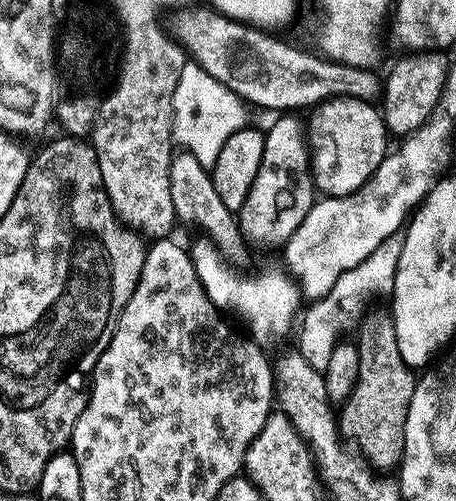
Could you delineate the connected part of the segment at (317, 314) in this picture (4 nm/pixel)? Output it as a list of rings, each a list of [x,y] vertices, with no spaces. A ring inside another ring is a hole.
[[[398,232],[376,247],[354,269],[342,273],[336,284],[323,298],[313,300],[307,311],[303,312],[298,330],[298,353],[314,371],[325,372],[328,367],[332,349],[340,341],[342,333],[355,330],[365,314],[370,299],[391,294],[395,285],[396,266],[399,265],[401,250],[404,247],[404,233]]]

